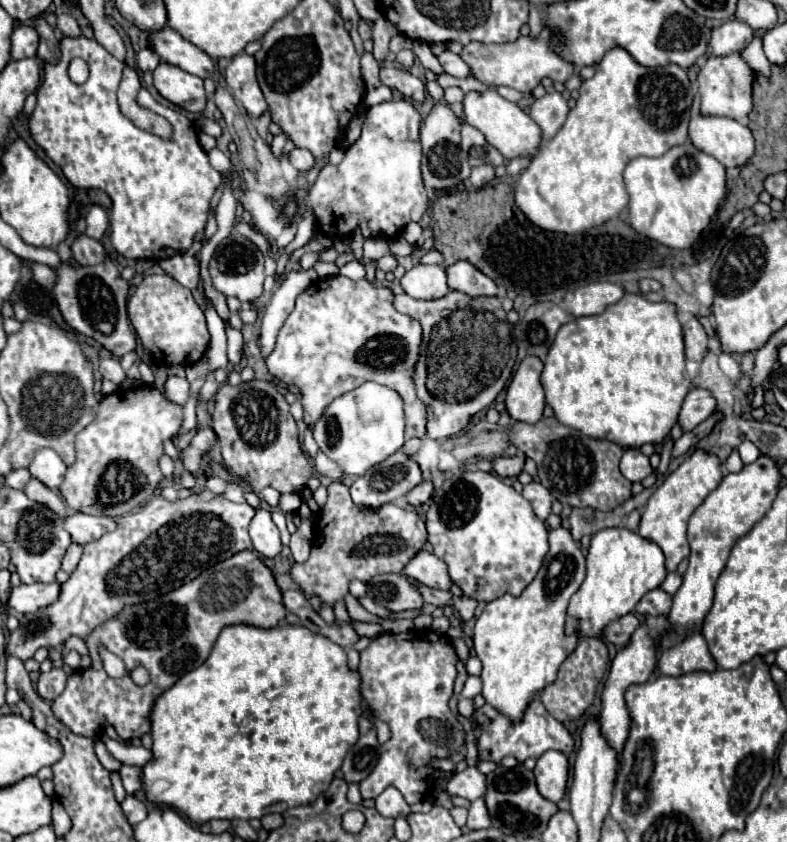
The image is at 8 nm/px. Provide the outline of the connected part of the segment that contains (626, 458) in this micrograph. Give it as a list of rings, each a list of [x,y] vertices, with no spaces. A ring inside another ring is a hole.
[[[639,448],[625,450],[625,454],[621,458],[621,474],[629,482],[641,482],[651,472],[653,472],[653,468],[649,466],[649,458]]]

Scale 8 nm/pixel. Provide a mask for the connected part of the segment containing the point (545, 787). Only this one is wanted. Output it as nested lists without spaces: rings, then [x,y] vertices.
[[[547,750],[535,764],[535,780],[539,794],[551,802],[559,802],[565,794],[569,762],[563,752]]]

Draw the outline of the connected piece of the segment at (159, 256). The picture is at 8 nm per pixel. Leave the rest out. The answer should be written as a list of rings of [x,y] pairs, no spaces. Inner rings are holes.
[[[63,36],[59,42],[59,48],[61,48],[59,62],[57,64],[45,62],[45,68],[43,68],[43,82],[37,90],[37,108],[29,120],[31,138],[41,150],[45,150],[45,154],[55,164],[61,166],[65,178],[75,188],[95,188],[109,194],[109,198],[113,200],[113,208],[109,212],[111,242],[119,254],[133,260],[139,260],[139,258],[163,260],[173,254],[183,254],[185,250],[191,248],[195,234],[205,228],[211,198],[221,182],[221,174],[209,164],[207,152],[203,152],[197,142],[195,124],[187,116],[167,106],[161,106],[145,88],[141,88],[137,102],[161,114],[163,118],[167,118],[173,124],[173,138],[165,142],[155,134],[139,130],[137,126],[133,126],[131,120],[127,120],[119,112],[117,98],[115,98],[125,64],[119,62],[115,56],[111,56],[95,38],[89,40],[85,36],[79,36],[79,38]],[[77,56],[83,58],[91,70],[89,80],[81,86],[73,84],[67,76],[69,60]]]

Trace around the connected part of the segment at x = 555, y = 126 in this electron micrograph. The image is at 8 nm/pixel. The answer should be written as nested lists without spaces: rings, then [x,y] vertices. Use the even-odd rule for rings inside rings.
[[[561,92],[545,94],[531,104],[531,118],[539,124],[543,140],[549,140],[555,136],[555,132],[559,132],[559,128],[567,120],[567,114],[569,114],[569,104]]]

